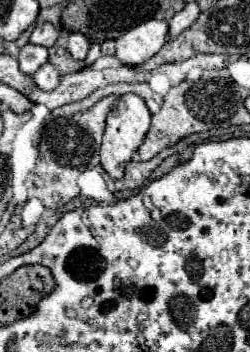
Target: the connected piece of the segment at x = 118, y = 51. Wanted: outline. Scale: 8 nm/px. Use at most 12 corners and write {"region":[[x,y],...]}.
{"region":[[147,20],[115,40],[125,66],[149,60],[167,42],[167,22]]}

